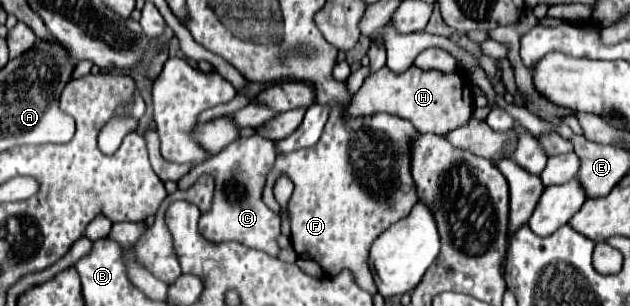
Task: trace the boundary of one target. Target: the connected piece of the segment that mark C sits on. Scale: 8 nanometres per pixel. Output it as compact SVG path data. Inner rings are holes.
M252 135L246 139L232 141L224 151L212 155L210 159L200 163L200 167L194 167L192 171L188 171L188 175L184 175L178 181L178 189L184 191L190 185L194 185L194 181L202 173L210 173L216 179L216 187L222 191L222 201L212 203L210 210L200 216L198 229L204 238L214 243L238 241L242 245L266 251L268 255L276 257L278 253L276 237L280 235L280 217L272 209L268 209L262 201L262 189L274 159L276 151L272 141L260 135Z

